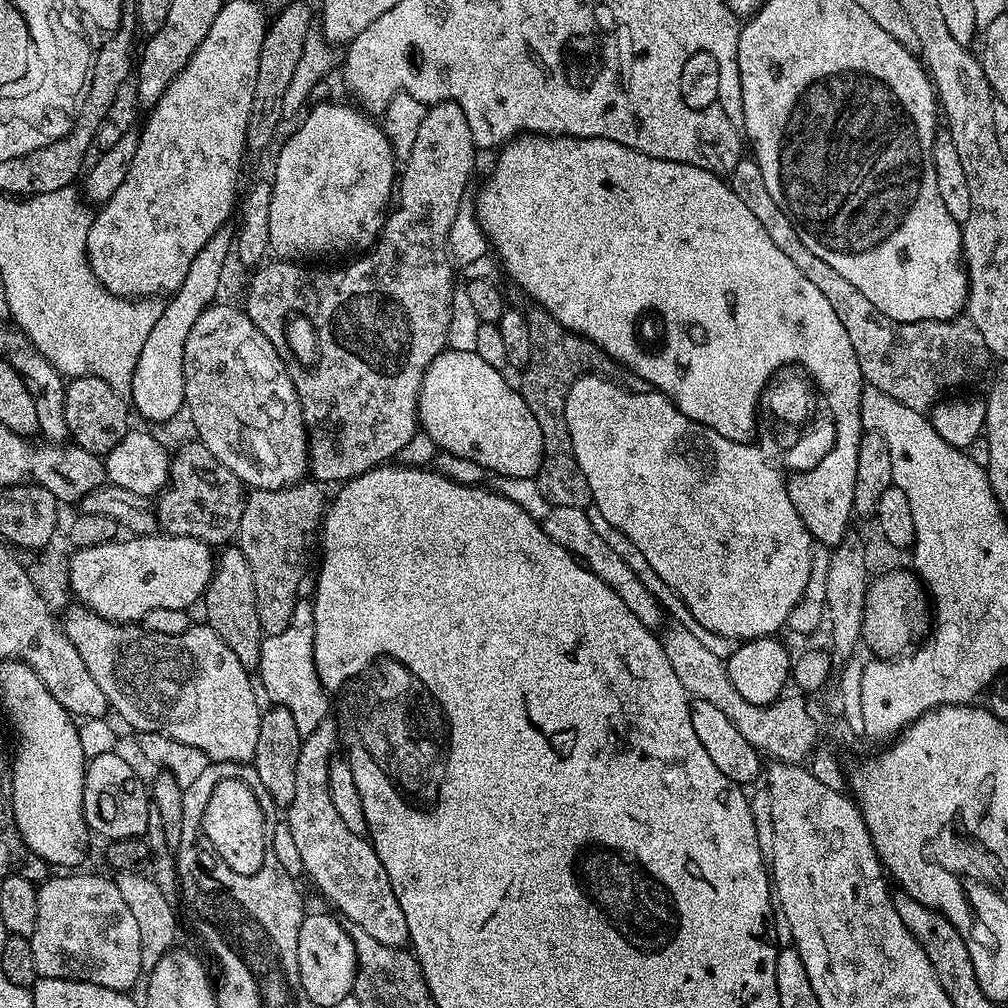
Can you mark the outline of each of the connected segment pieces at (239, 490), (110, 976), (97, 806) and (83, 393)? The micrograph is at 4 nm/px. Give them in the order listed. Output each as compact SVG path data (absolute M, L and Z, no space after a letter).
M184 444L171 457L168 486L155 501L156 523L161 533L198 538L209 546L224 546L237 539L245 499L246 485L218 462L204 444Z
M79 872L53 875L36 889L38 926L34 926L34 934L30 939L37 977L81 980L113 988L119 992L128 992L135 986L136 979L144 968L134 914L130 914L130 906L126 898L122 898L122 890L118 890L115 879L107 880L104 876L91 876L88 872Z
M113 750L87 761L84 769L84 820L89 833L105 836L105 841L134 840L147 830L147 806L150 792L140 776Z
M77 375L76 380L69 379L64 389L64 427L71 443L77 448L93 452L95 456L103 457L130 430L128 410L130 404L121 393L115 392L102 378Z

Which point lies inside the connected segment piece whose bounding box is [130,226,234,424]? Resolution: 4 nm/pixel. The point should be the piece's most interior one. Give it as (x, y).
(158, 387)

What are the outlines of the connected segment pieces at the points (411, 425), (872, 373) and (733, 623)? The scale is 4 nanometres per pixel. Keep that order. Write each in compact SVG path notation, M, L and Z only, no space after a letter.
M446 100L438 104L431 105L427 109L425 118L418 129L418 138L415 139L414 148L410 151L410 156L406 161L408 169L401 171L398 176L398 196L400 192L400 209L389 211L392 222L384 224L384 236L377 240L375 244L363 254L357 255L353 264L348 264L345 268L328 268L325 272L319 272L316 268L310 267L304 262L293 262L285 259L273 259L273 264L264 262L255 269L252 276L252 285L248 288L248 304L246 311L258 330L266 334L273 342L281 339L285 331L286 321L295 316L305 316L313 324L317 332L317 355L314 361L314 367L302 378L296 380L296 391L300 394L300 405L302 406L302 418L304 419L304 429L308 431L308 472L311 479L319 482L321 485L333 486L339 485L346 480L353 480L355 476L361 476L364 472L372 468L378 468L389 463L391 456L396 456L412 439L418 436L418 417L420 414L420 387L422 378L434 362L438 353L445 351L448 338L447 327L450 326L451 318L451 300L454 291L452 284L452 272L454 265L449 259L448 253L448 235L450 234L451 223L454 222L454 216L458 214L459 203L462 202L466 193L469 191L468 183L472 180L472 167L476 164L476 155L478 149L474 138L470 134L470 122L466 122L466 114L452 100Z
M742 158L730 174L730 183L734 194L738 194L739 200L754 213L754 218L762 222L762 227L766 229L766 234L770 234L778 250L782 250L782 254L786 254L786 258L790 258L790 262L794 262L794 266L798 266L798 270L802 270L802 274L806 274L806 278L810 278L810 282L814 282L814 286L822 290L830 306L834 306L834 314L838 314L842 326L846 329L846 335L850 337L850 346L854 346L854 354L858 354L858 366L862 366L867 387L882 390L882 394L890 394L890 398L898 398L898 402L902 402L902 406L910 406L910 410L927 413L941 397L951 393L948 392L951 388L960 388L963 384L978 379L987 370L990 353L986 338L982 338L978 326L974 326L974 322L968 319L967 315L961 314L954 320L922 322L898 322L886 318L886 314L882 314L882 310L878 310L878 306L874 306L874 302L867 300L858 289L850 286L850 282L846 282L846 278L842 278L842 274L838 274L834 266L829 266L827 262L822 262L822 258L818 258L818 254L806 250L806 246L802 246L798 238L798 230L792 220L784 213L782 206L774 202L770 190L766 190L766 182L762 182L762 170L758 170L756 160Z
M595 374L579 376L570 386L566 398L566 426L570 430L570 442L574 446L574 458L578 458L578 470L586 474L586 486L590 486L592 503L598 506L598 510L602 510L602 515L606 517L606 522L610 522L610 526L618 526L622 534L626 534L626 538L630 538L630 542L642 550L646 562L654 566L654 574L658 574L658 578L662 578L662 582L666 582L666 586L670 586L670 590L682 598L692 617L706 630L734 642L757 640L759 636L775 637L776 631L787 625L794 606L798 606L804 597L814 547L812 535L806 530L802 518L798 518L794 502L790 502L786 472L780 469L775 454L763 452L756 442L739 444L730 438L722 438L718 430L686 418L686 414L677 410L676 404L660 392L653 390L646 394L634 394L627 392L619 383L612 383L616 382Z

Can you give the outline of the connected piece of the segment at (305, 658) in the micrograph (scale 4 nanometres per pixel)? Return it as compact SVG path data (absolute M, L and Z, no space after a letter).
M307 599L297 600L290 626L282 634L264 636L268 644L280 644L280 664L288 664L288 709L301 737L308 737L329 715L329 693L321 686L314 662L314 618Z

